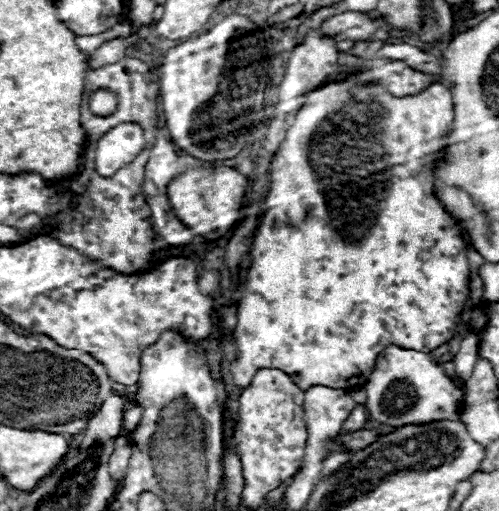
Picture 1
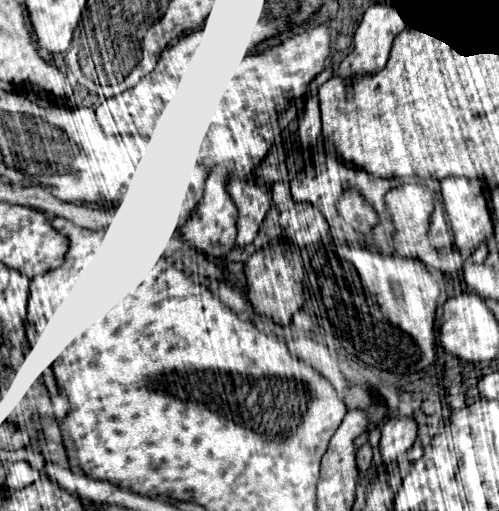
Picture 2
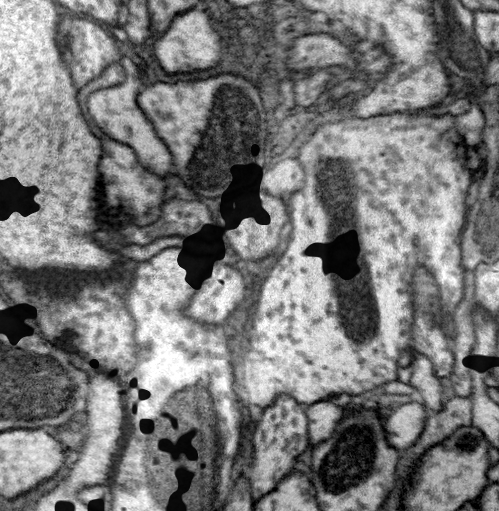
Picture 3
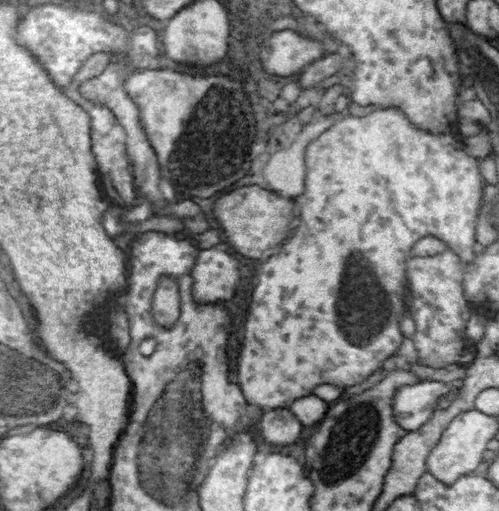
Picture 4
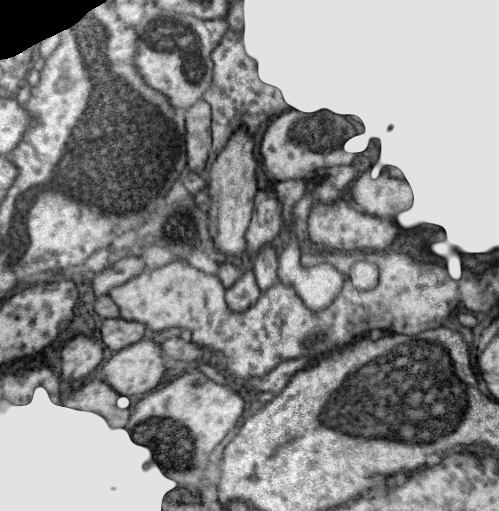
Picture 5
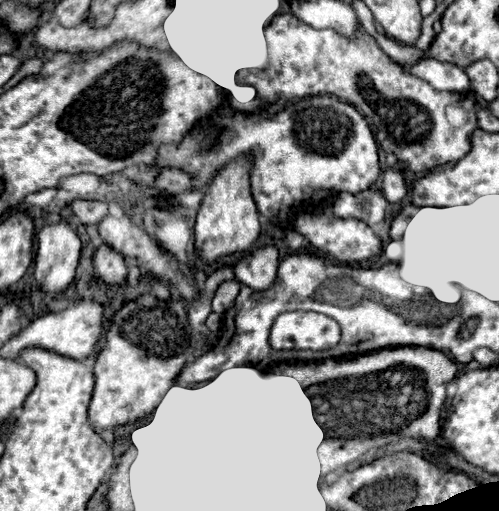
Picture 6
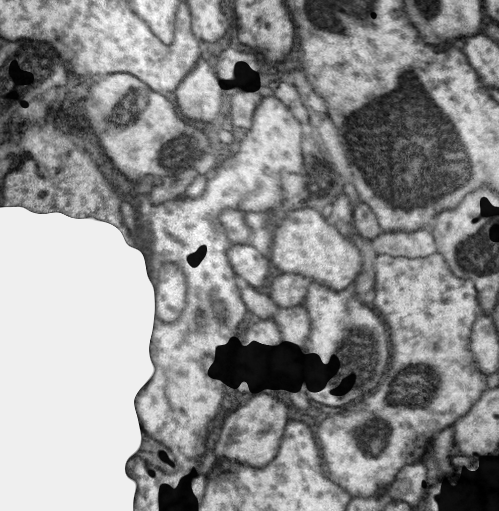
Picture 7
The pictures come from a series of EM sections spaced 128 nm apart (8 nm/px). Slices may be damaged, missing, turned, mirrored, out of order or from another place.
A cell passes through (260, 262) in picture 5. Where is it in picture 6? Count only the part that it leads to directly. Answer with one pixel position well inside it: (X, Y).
(260, 270)

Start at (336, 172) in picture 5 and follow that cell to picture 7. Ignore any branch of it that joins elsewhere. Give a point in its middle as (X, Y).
(298, 398)

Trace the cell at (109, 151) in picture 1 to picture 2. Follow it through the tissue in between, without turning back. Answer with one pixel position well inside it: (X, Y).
(357, 214)

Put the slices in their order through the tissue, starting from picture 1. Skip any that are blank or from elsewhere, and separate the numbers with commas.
1, 2, 3, 4, 6, 7, 5

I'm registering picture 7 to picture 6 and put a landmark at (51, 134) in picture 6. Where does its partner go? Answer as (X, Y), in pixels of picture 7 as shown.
(386, 77)

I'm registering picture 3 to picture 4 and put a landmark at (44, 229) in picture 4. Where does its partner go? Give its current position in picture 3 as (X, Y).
(44, 248)

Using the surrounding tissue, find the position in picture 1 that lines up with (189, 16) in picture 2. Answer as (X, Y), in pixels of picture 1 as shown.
(0, 314)

